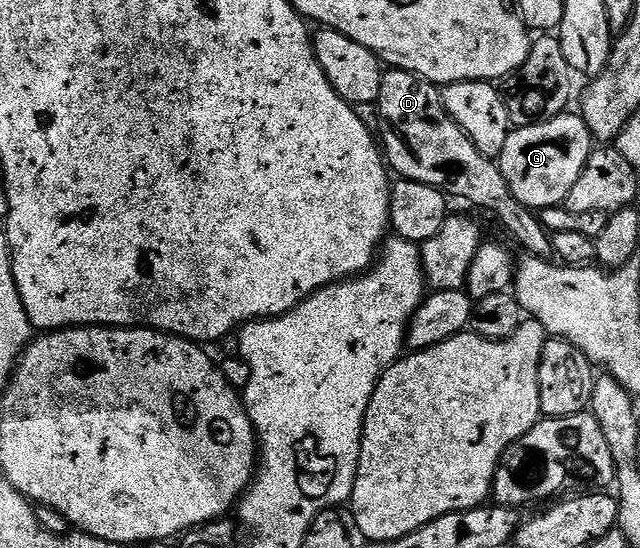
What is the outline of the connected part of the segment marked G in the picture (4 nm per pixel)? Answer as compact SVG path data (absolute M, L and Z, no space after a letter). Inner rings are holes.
M562 114L542 124L513 128L499 157L499 167L511 194L520 204L540 210L564 205L571 186L583 174L595 141L587 130L587 122L579 114Z

